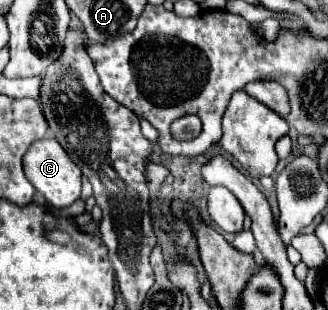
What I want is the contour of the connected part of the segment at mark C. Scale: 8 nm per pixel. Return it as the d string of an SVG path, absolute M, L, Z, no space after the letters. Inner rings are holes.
M43 138L33 142L33 146L25 152L23 170L27 180L53 208L67 208L81 196L81 170L71 162L69 154L63 150L61 144L55 142L55 138Z

